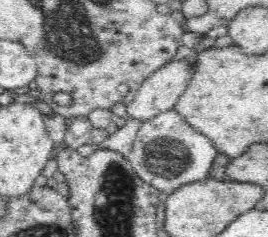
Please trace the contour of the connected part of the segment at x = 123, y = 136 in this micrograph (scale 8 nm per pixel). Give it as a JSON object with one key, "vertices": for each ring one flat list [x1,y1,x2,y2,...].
{"vertices":[[128,116,125,118,126,123,124,127,119,128,116,132,109,135,106,140,93,145,83,144,76,150,82,157,89,157,89,155,92,155,93,151,97,151,97,149,110,149,127,158,131,154,130,152,132,151,135,137,137,137,137,131,139,131,142,122]]}

